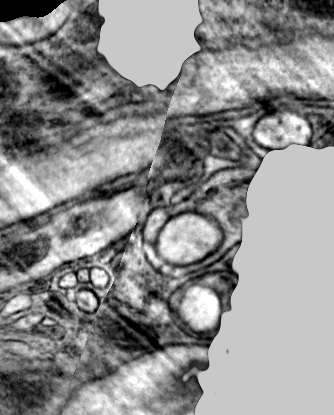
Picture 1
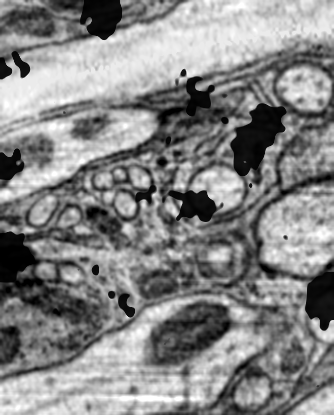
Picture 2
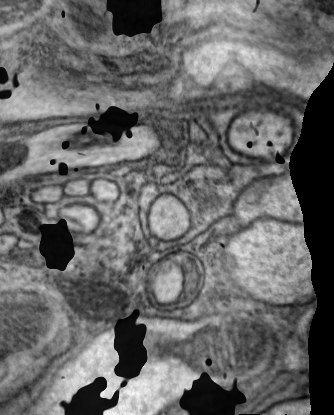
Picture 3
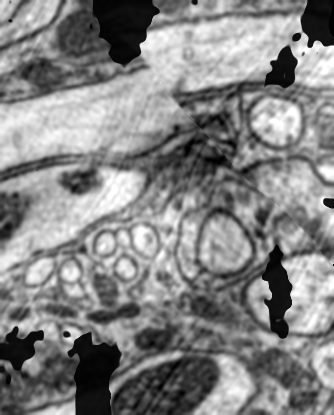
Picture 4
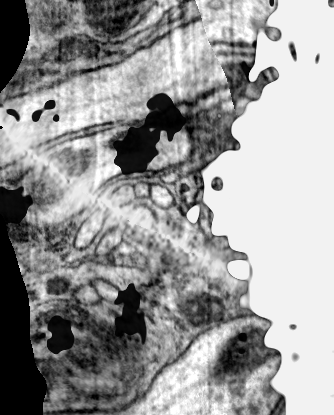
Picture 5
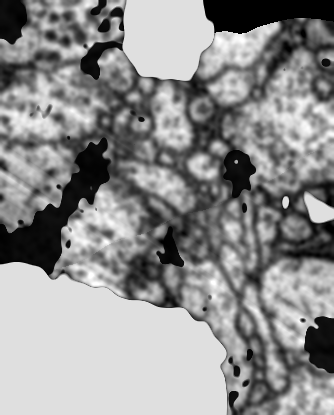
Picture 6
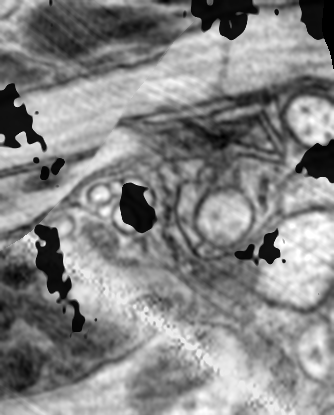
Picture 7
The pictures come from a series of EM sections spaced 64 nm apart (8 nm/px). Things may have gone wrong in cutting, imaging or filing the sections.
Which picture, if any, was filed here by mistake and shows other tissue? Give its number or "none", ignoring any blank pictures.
6

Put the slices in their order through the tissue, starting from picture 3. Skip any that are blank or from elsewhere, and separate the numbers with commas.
3, 1, 5, 2, 7, 4

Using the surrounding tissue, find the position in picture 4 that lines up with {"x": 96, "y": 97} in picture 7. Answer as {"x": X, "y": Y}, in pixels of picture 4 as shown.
{"x": 143, "y": 96}

